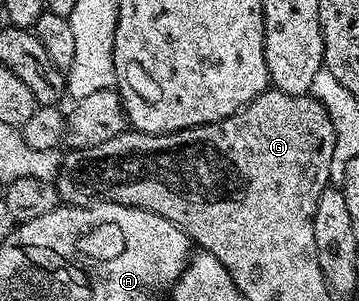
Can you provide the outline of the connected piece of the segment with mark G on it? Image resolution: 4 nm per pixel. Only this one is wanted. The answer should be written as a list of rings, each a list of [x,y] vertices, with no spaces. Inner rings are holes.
[[[270,88],[265,92],[258,95],[252,101],[245,103],[236,113],[228,115],[226,118],[221,118],[219,122],[205,122],[203,126],[189,126],[186,130],[178,130],[175,134],[142,134],[139,130],[133,128],[127,129],[125,132],[112,136],[112,140],[104,140],[104,144],[96,144],[92,148],[84,148],[83,150],[70,150],[69,152],[63,153],[61,155],[58,172],[56,175],[56,183],[58,182],[58,194],[63,203],[68,206],[93,206],[96,202],[111,202],[112,204],[118,204],[120,206],[135,206],[137,210],[147,210],[152,212],[156,216],[164,216],[164,220],[168,220],[172,224],[176,224],[176,228],[180,228],[186,233],[187,239],[191,243],[194,242],[201,248],[205,253],[216,256],[217,259],[224,258],[224,256],[248,256],[246,260],[254,260],[254,254],[300,254],[302,250],[302,237],[307,234],[308,226],[308,202],[306,206],[306,197],[310,194],[310,189],[314,186],[314,165],[318,162],[318,153],[322,150],[322,141],[326,138],[326,122],[328,126],[328,115],[326,112],[326,107],[322,105],[321,102],[315,100],[310,96],[303,96],[300,94],[285,94],[279,90]],[[240,178],[244,178],[244,191],[240,194],[232,197],[232,194],[236,194],[240,190]]]

